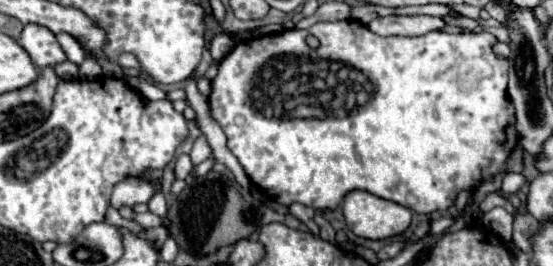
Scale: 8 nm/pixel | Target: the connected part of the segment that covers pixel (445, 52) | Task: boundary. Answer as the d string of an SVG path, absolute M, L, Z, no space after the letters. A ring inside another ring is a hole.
M357 20L317 22L307 30L283 30L273 36L257 36L239 42L219 64L217 76L211 80L209 112L217 120L227 136L227 148L235 154L249 180L269 198L283 206L301 202L315 210L333 210L341 204L347 192L367 190L379 198L397 202L417 214L431 214L435 210L449 208L461 190L475 190L481 182L495 176L507 162L509 154L517 146L515 108L507 96L507 60L499 60L493 54L495 36L489 32L427 32L423 36L379 36L367 30ZM313 34L319 40L317 48L309 48L307 36Z

